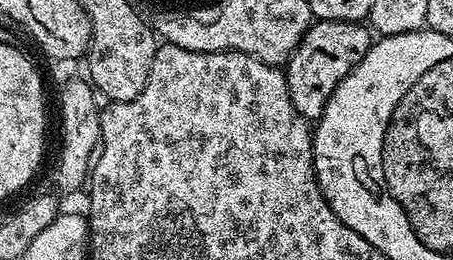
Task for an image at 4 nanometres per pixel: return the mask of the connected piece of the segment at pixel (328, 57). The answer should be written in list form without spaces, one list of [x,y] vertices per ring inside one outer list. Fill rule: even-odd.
[[[343,21],[314,22],[308,33],[301,38],[301,44],[293,50],[293,56],[284,64],[283,70],[287,89],[291,93],[291,105],[299,109],[304,119],[316,121],[321,118],[323,109],[335,93],[335,89],[363,61],[371,46],[371,31],[364,22],[344,23]]]

